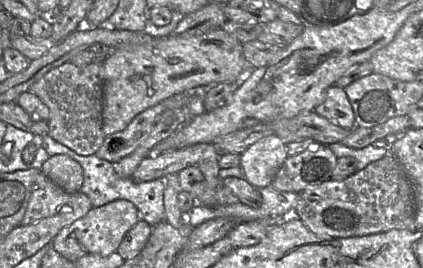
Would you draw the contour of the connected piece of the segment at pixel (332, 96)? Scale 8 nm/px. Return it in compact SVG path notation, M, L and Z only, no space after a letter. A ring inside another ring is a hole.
M337 85L327 89L325 100L313 111L345 129L352 130L356 126L354 112L345 90Z

